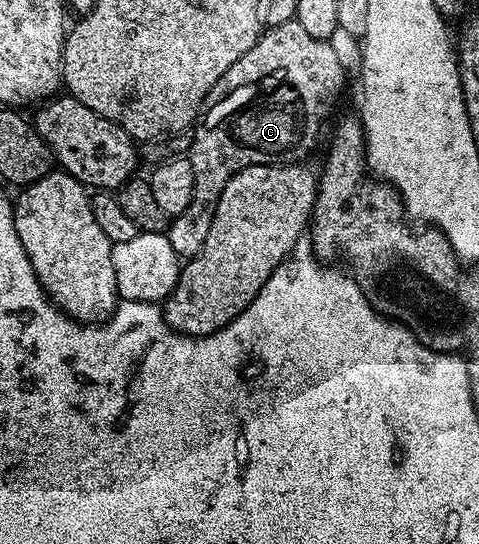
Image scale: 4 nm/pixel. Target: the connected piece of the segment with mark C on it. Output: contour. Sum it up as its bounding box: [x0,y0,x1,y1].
[166,20,344,259]

